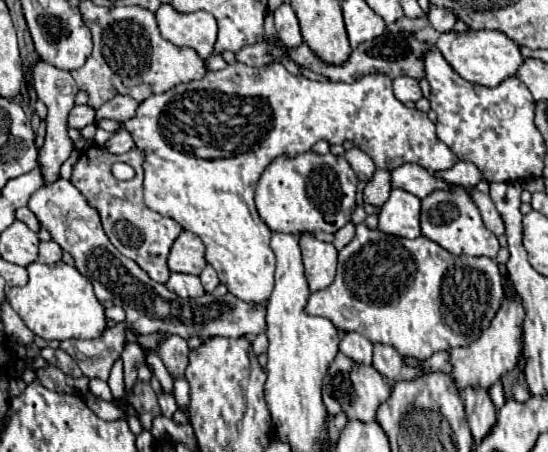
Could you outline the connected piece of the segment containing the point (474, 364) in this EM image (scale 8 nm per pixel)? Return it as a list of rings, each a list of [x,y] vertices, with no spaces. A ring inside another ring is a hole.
[[[503,276],[503,290],[505,290],[505,298],[501,302],[501,308],[497,310],[495,318],[491,320],[489,328],[481,334],[481,338],[469,346],[451,350],[451,364],[453,364],[451,376],[455,380],[455,386],[461,390],[465,386],[489,388],[503,374],[511,372],[521,360],[521,354],[523,354],[523,322],[525,322],[523,302],[521,302],[521,296],[517,294],[513,280],[509,276]]]

